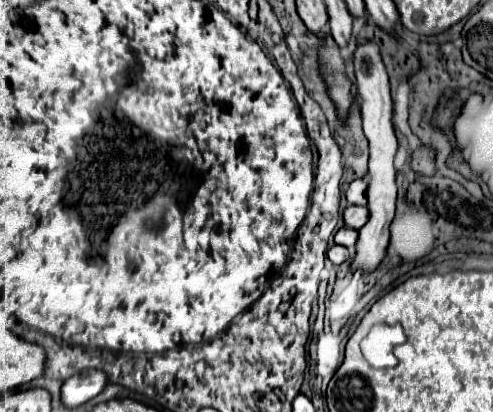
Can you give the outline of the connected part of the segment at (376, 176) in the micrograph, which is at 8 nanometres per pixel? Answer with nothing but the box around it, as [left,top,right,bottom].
[353,40,397,272]

